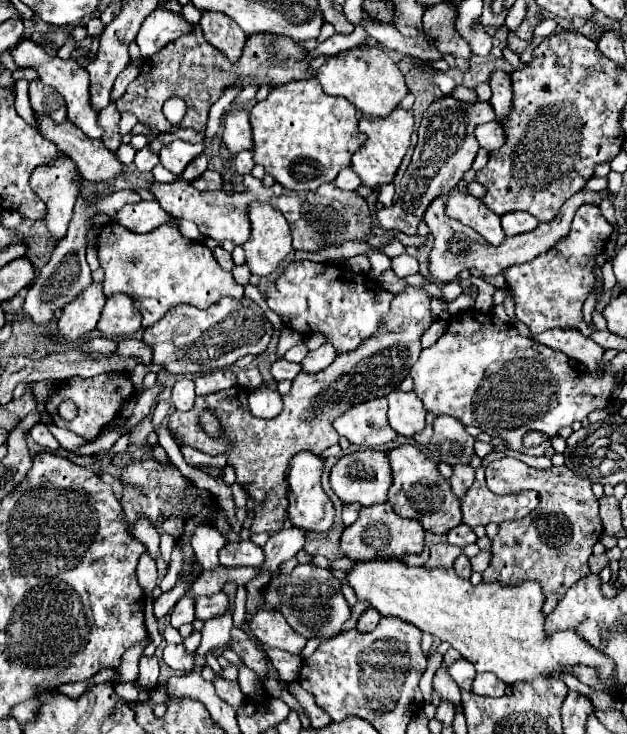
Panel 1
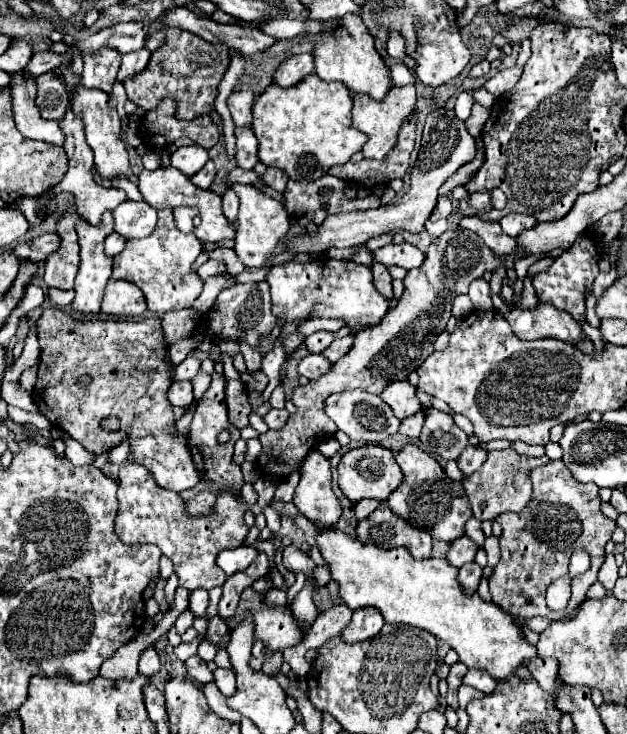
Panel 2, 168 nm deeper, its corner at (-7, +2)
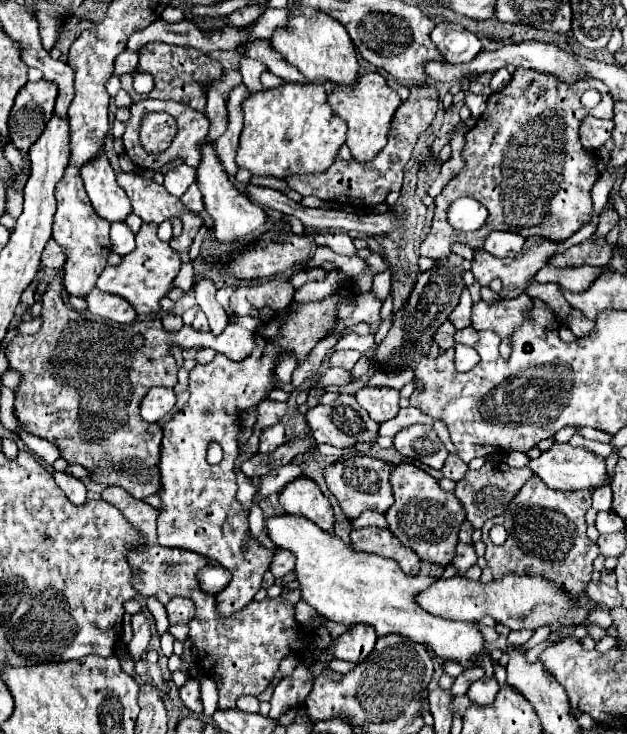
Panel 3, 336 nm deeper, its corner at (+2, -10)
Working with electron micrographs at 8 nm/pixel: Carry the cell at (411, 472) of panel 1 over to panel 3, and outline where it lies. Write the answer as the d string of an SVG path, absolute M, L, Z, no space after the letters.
M398 464L390 474L390 484L394 492L394 504L386 512L388 528L394 536L408 548L412 548L422 560L434 564L450 564L456 554L458 530L464 522L464 508L452 492L440 490L438 482L414 464Z

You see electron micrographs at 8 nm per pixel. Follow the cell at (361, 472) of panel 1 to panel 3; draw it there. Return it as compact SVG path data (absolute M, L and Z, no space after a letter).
M360 454L346 456L324 470L328 490L338 500L338 504L348 520L358 518L364 510L376 510L376 512L384 514L392 506L392 490L390 490L388 476L390 476L390 464L386 464L378 458L360 456Z

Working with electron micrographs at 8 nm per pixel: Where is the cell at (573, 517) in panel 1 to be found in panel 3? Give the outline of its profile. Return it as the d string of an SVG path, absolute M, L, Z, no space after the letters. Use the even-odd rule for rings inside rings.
M532 476L518 496L510 502L504 514L490 518L482 526L482 540L486 544L486 562L494 574L494 580L500 580L506 574L530 574L542 576L558 584L570 598L578 598L590 582L594 570L592 562L600 554L598 544L586 536L586 510L592 506L592 492L560 492L546 488L538 476ZM494 524L502 524L508 532L508 540L502 546L494 546L488 530Z

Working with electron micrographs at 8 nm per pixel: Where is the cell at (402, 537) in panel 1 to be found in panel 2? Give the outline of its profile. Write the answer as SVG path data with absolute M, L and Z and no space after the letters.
M385 502L357 524L357 538L363 544L375 544L385 550L403 546L417 560L431 556L431 534L413 528L405 520L399 520L399 516L391 514Z

